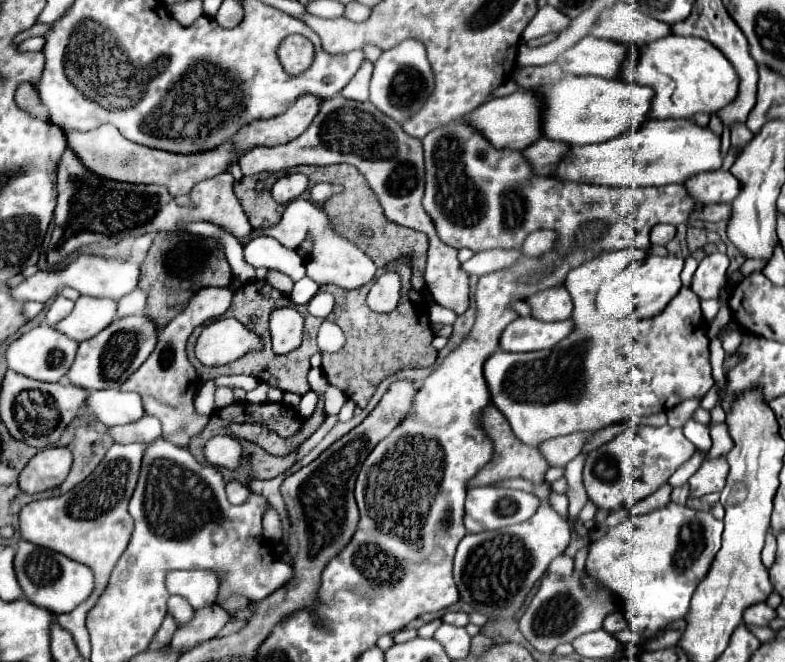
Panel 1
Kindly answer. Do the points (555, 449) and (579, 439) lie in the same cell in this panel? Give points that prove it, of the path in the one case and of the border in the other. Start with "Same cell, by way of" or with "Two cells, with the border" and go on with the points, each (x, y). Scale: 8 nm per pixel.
Same cell, by way of (567, 440)

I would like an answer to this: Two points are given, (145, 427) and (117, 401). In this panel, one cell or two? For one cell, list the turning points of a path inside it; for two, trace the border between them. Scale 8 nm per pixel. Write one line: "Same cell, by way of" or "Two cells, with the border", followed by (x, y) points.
Two cells, with the border (109, 427), (137, 422), (145, 413)

